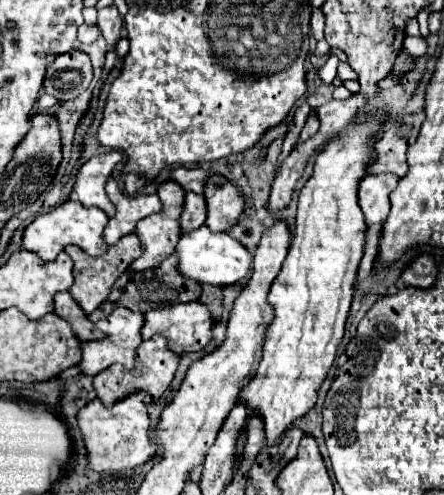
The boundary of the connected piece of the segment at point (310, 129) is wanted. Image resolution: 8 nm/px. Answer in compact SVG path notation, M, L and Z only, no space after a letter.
M311 111L311 115L309 115L309 119L307 119L307 123L305 123L305 127L303 127L303 131L301 131L297 143L303 143L303 139L313 137L313 135L317 133L317 129L319 129L319 119L317 119L317 113Z

